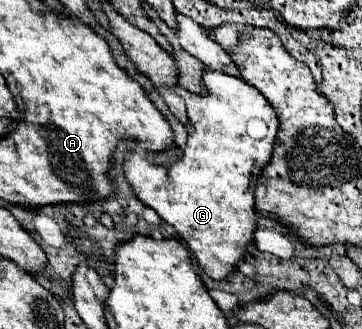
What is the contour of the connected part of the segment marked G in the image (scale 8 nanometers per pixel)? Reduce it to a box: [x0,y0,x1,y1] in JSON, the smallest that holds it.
[125,71,279,281]

